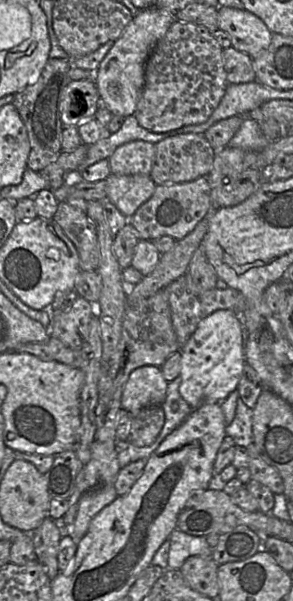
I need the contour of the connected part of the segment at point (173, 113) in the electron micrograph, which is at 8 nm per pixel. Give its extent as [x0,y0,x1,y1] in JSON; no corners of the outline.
[133,20,228,133]

